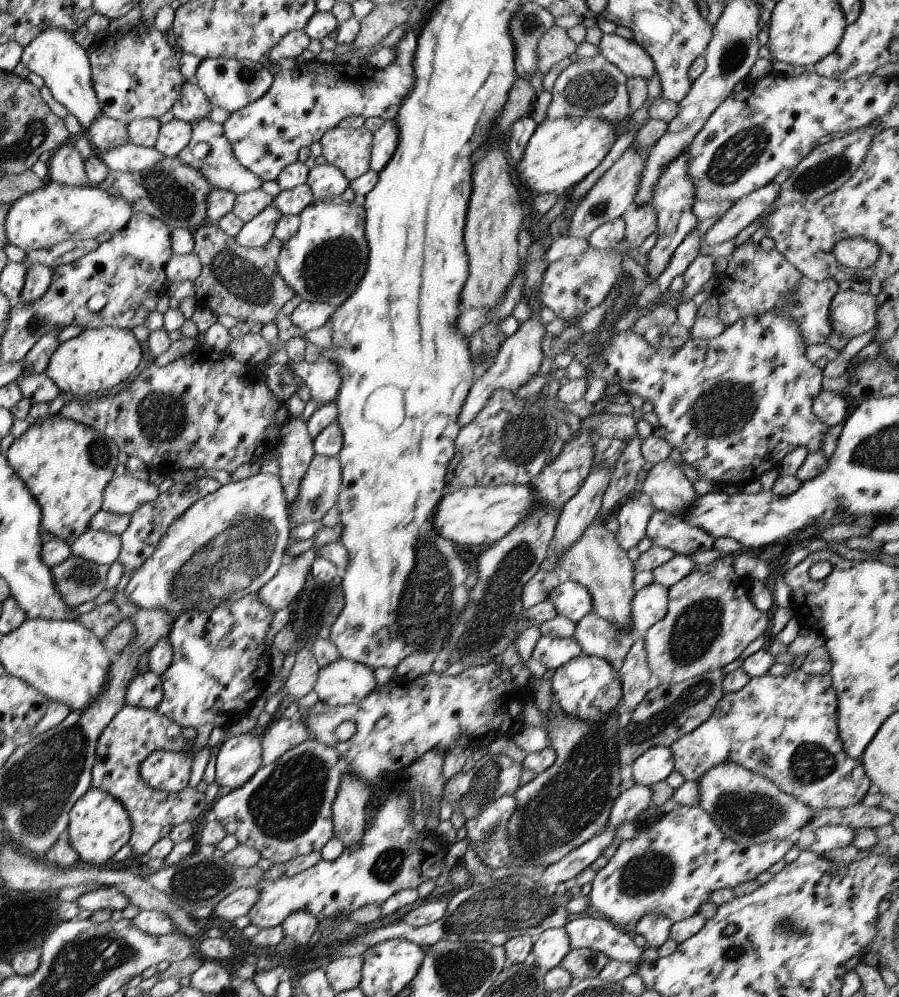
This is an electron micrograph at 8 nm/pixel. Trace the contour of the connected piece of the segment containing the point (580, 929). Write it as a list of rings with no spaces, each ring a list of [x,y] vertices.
[[[575,918],[562,927],[567,933],[570,949],[591,949],[608,959],[640,962],[644,948],[637,947],[626,932],[616,929],[607,919]]]

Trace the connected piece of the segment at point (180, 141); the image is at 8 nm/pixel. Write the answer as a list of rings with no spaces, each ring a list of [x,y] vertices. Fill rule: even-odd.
[[[173,118],[160,125],[154,144],[155,150],[158,150],[165,157],[175,157],[190,141],[191,131],[188,122]]]

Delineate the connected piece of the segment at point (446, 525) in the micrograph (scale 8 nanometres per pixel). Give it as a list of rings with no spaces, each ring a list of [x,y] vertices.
[[[472,486],[442,494],[433,511],[433,530],[441,538],[464,548],[490,545],[504,537],[521,518],[532,511],[534,497],[528,486]]]

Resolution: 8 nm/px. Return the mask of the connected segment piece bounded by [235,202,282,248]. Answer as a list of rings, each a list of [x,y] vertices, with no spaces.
[[[272,202],[265,205],[259,214],[241,225],[235,236],[236,243],[245,246],[245,248],[263,246],[272,237],[275,223],[281,215]]]

